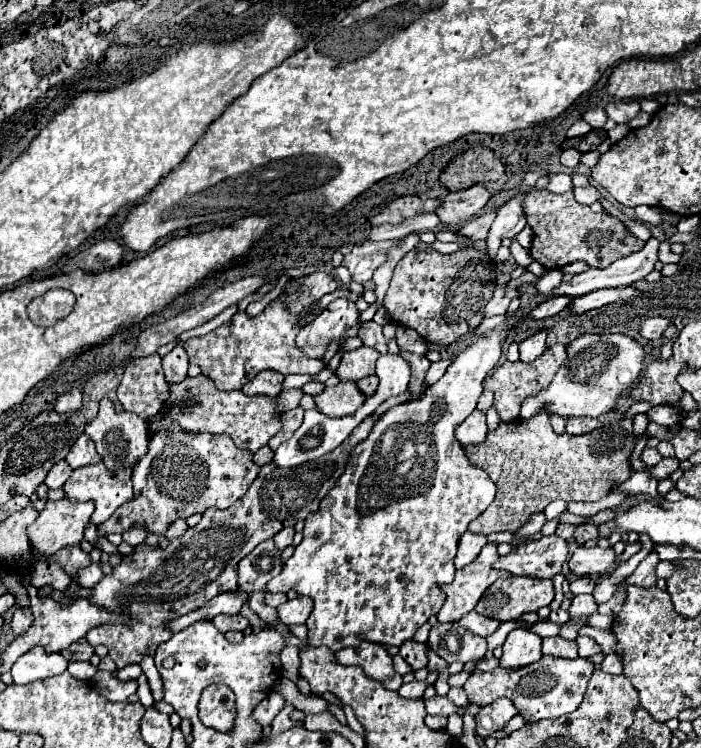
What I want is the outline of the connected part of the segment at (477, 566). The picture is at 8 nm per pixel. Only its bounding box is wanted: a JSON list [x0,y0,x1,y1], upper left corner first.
[437,544,509,622]

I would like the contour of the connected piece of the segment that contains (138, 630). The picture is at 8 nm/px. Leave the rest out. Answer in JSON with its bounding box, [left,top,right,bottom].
[85,414,379,668]

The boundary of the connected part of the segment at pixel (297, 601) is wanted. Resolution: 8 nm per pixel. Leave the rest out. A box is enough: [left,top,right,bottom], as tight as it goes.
[277,596,313,624]

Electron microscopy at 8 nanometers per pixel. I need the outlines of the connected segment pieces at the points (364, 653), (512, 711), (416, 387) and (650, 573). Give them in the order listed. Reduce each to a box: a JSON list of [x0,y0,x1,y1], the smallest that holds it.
[[335,642,403,690],[477,698,517,732],[399,348,431,396],[623,552,659,588]]

